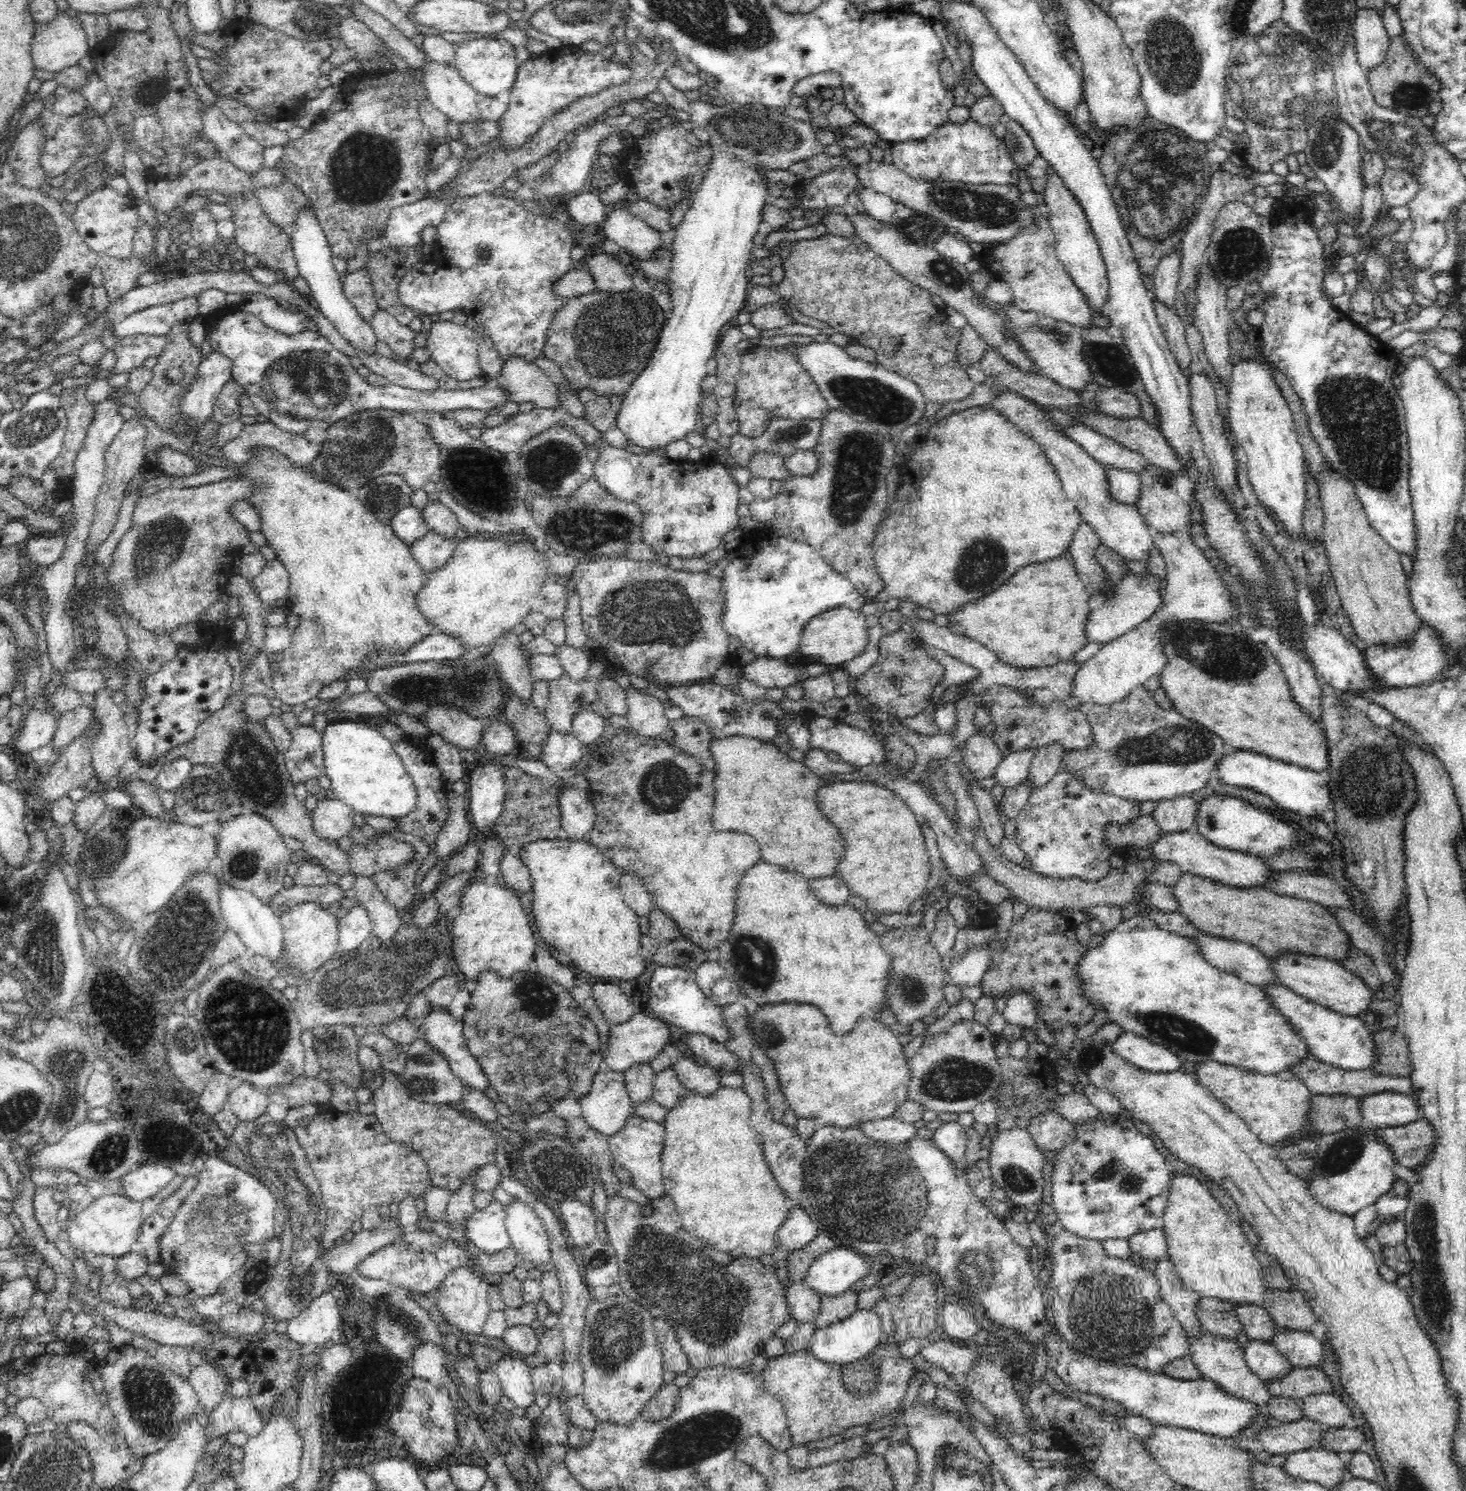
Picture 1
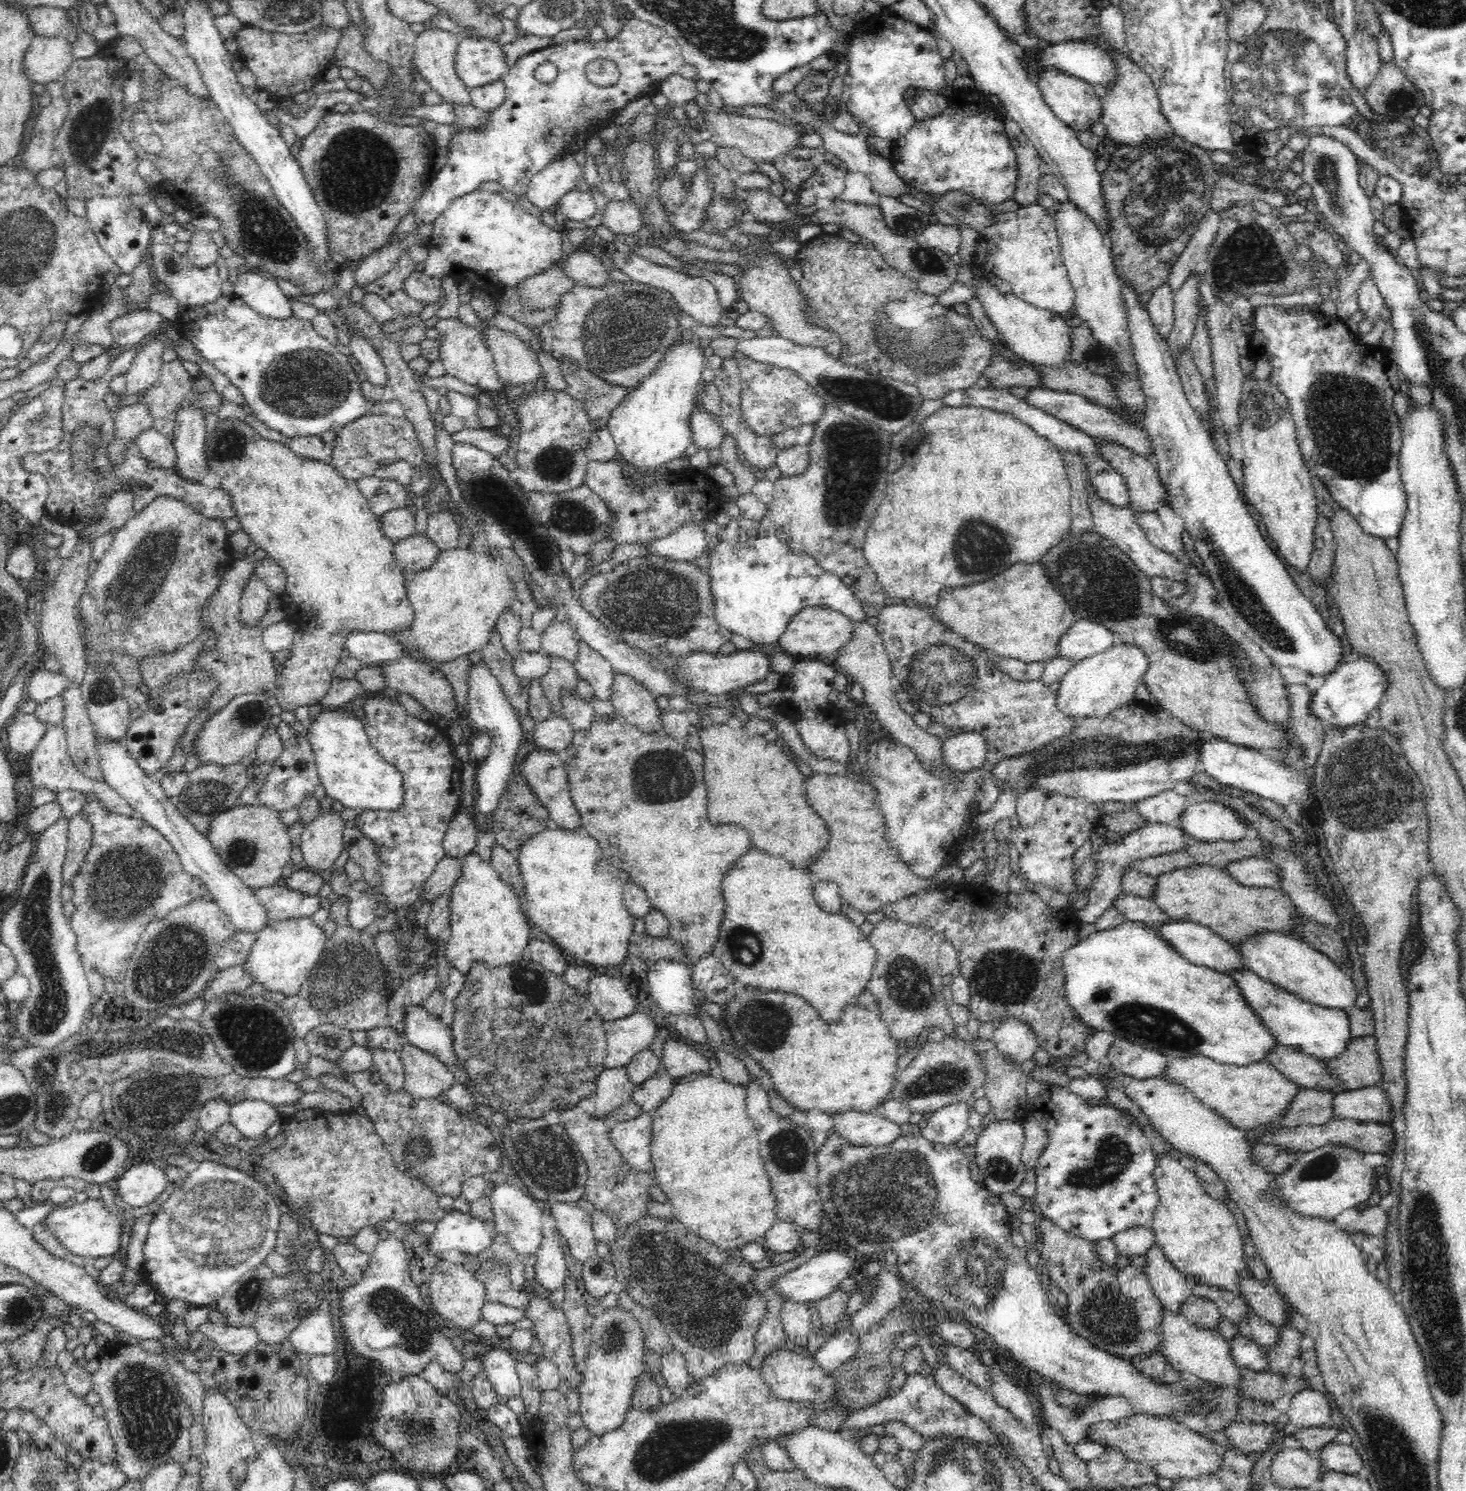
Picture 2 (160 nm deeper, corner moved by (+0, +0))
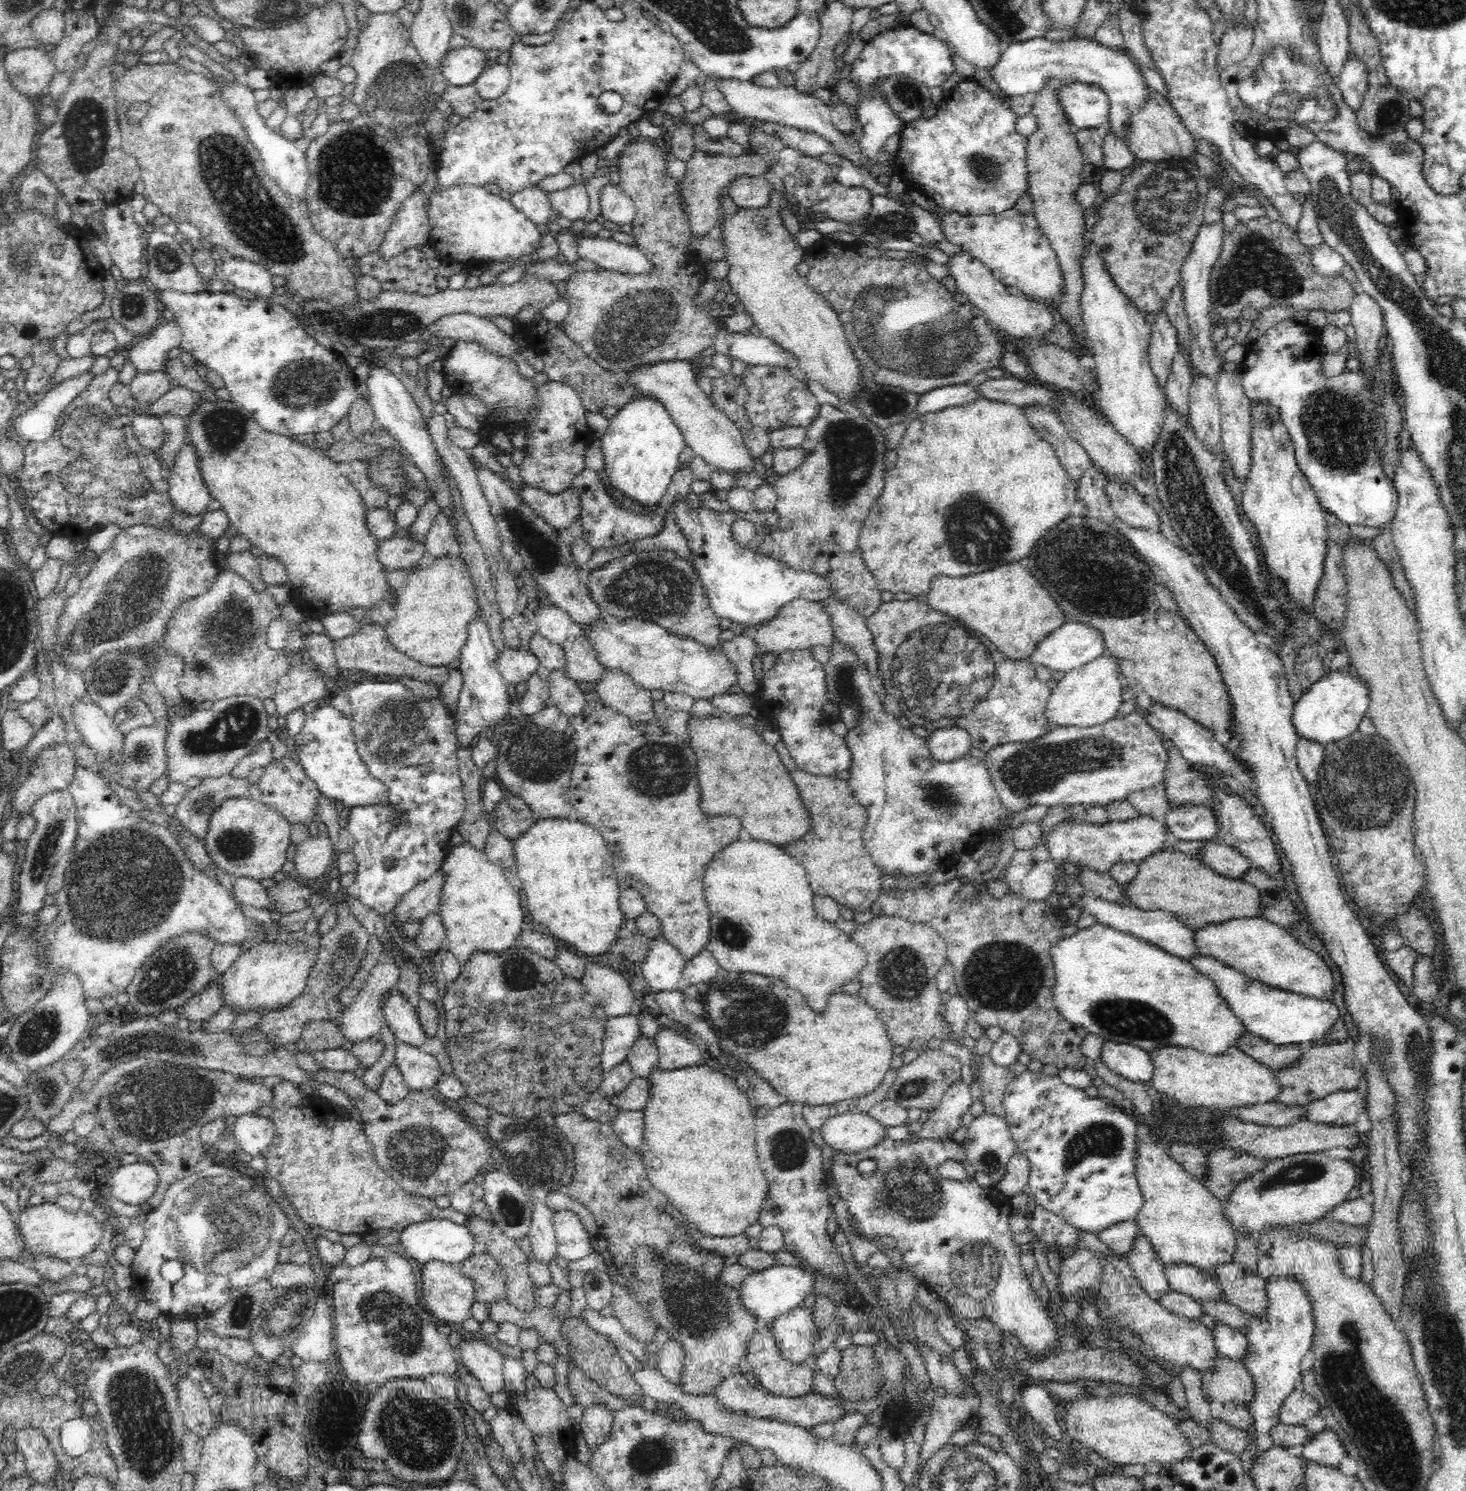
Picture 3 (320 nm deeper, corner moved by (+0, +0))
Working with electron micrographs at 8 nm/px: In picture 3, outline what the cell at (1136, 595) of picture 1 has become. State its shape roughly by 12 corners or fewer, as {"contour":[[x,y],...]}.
{"contour":[[1066,620],[1028,659],[1067,673],[1092,662],[1105,644],[1099,630]]}

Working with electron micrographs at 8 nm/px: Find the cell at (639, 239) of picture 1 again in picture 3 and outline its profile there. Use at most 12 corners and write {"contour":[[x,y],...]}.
{"contour":[[616,180],[600,190],[601,215],[623,229],[636,207]]}

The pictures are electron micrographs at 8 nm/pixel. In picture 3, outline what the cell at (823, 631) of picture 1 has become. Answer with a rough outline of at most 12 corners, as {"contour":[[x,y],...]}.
{"contour":[[790,602],[760,628],[744,627],[759,652],[832,646],[822,602]]}

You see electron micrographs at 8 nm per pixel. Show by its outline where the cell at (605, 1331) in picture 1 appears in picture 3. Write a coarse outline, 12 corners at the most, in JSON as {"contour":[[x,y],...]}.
{"contour":[[602,1401],[584,1407],[581,1433],[590,1450],[604,1443],[614,1414]]}

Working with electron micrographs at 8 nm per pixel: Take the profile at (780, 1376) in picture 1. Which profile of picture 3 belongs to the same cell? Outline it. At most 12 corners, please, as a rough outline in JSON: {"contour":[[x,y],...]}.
{"contour":[[769,1327],[755,1330],[744,1363],[770,1394],[813,1392],[812,1369],[784,1360]]}

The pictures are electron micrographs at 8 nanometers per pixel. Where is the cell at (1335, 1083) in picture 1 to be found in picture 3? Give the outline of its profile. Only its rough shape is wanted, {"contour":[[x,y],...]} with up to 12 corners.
{"contour":[[1247,1032],[1238,1048],[1272,1070],[1294,1064],[1305,1049]]}

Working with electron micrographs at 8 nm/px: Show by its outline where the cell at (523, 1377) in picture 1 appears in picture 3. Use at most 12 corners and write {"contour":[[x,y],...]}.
{"contour":[[475,1339],[458,1359],[490,1395],[506,1393],[504,1355]]}

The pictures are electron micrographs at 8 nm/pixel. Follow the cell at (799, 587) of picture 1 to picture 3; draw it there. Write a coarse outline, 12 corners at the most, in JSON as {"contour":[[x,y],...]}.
{"contour":[[672,506],[718,618],[760,628],[790,602],[838,598],[796,570],[734,540],[760,511]]}

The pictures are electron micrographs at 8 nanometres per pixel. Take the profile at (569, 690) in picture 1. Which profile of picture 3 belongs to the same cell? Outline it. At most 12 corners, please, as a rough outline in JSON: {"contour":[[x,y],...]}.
{"contour":[[538,631],[529,650],[539,658],[538,675],[547,682],[552,672],[566,670],[563,648]]}

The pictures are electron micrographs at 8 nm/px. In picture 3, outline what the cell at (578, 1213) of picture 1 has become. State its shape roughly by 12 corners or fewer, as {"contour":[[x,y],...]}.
{"contour":[[571,1210],[554,1212],[557,1256],[582,1260],[592,1233]]}

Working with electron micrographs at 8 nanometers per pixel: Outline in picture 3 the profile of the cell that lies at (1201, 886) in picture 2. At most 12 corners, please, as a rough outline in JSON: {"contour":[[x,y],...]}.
{"contour":[[1168,845],[1121,887],[1194,930],[1266,912],[1258,887]]}

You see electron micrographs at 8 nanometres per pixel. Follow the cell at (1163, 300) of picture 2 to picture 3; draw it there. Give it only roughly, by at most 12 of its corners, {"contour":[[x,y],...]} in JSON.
{"contour":[[1163,308],[1150,324],[1149,363],[1166,388],[1178,347],[1177,330]]}

